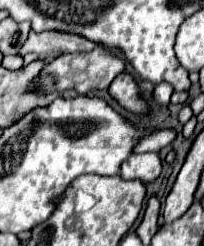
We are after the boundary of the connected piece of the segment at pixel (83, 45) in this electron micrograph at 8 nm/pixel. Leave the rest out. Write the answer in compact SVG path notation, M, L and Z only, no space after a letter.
M30 31L28 41L24 43L24 49L20 49L20 55L26 53L78 53L78 51L92 51L100 47L100 43L94 43L82 35L64 33L64 31Z

